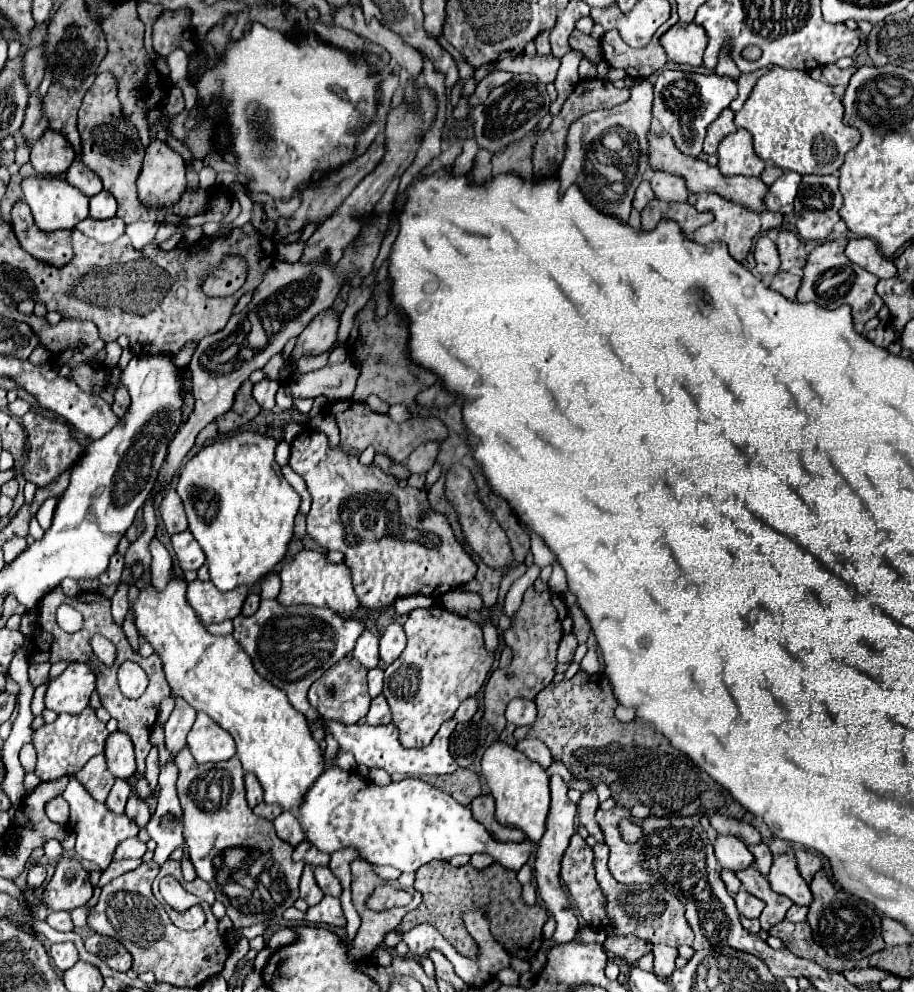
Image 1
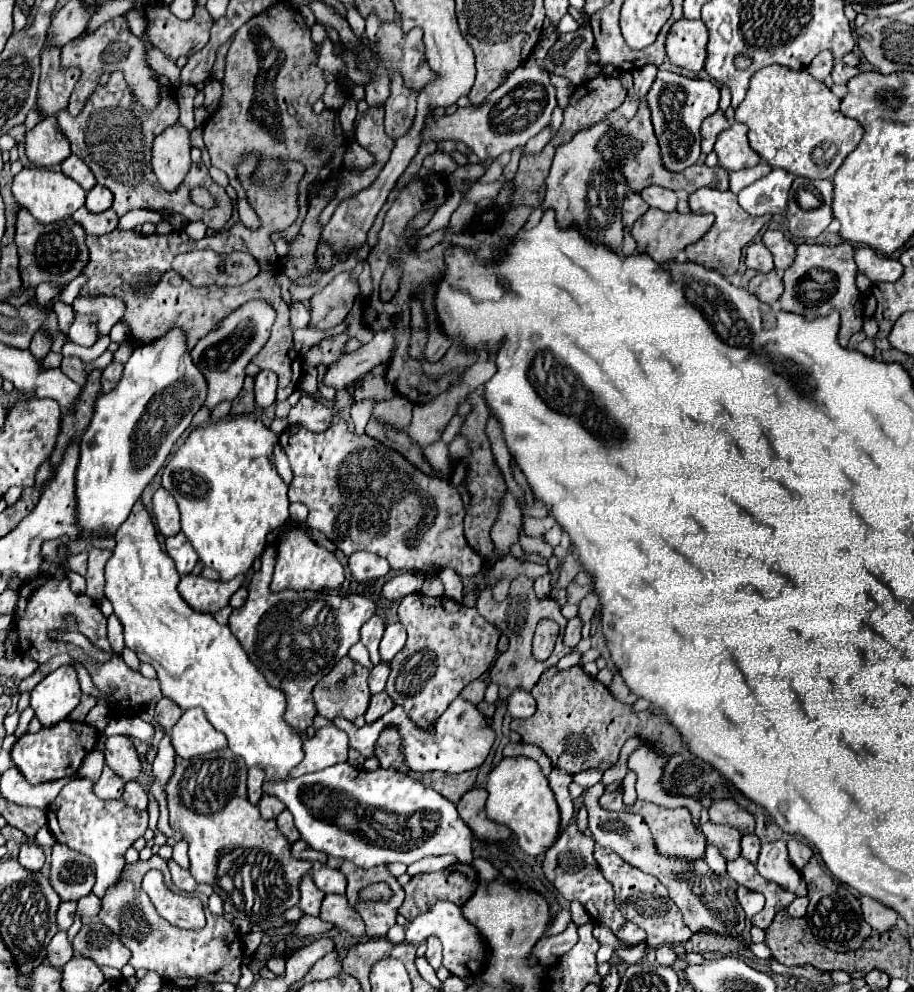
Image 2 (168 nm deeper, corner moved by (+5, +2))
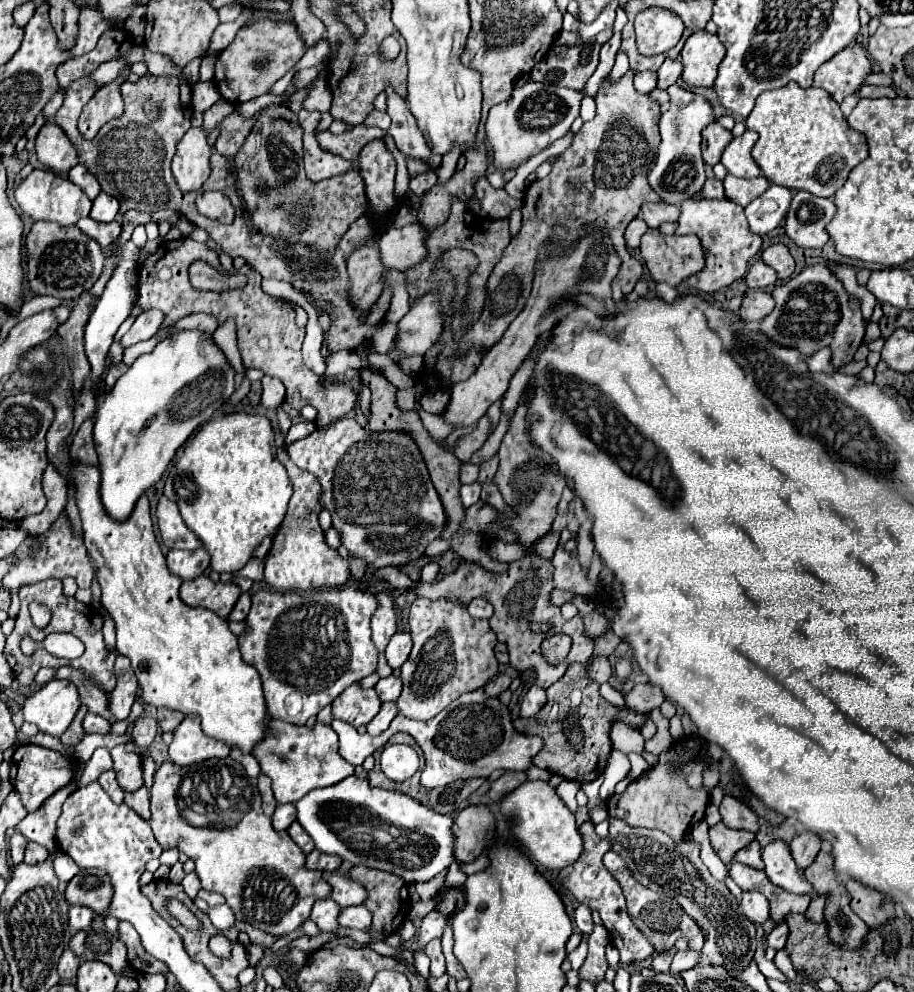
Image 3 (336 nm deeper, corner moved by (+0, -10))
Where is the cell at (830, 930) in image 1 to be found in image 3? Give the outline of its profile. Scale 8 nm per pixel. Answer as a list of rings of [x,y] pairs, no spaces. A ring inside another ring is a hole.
[[[820,851],[820,855],[816,857],[816,861],[804,871],[806,881],[810,881],[812,889],[818,895],[826,897],[826,909],[824,909],[824,923],[828,929],[828,937],[830,941],[834,941],[834,945],[842,945],[842,949],[858,949],[858,945],[864,941],[864,937],[868,935],[868,927],[866,923],[860,921],[860,917],[850,909],[850,895],[846,891],[846,887],[842,885],[842,879],[834,873],[832,869],[832,857],[830,853]]]

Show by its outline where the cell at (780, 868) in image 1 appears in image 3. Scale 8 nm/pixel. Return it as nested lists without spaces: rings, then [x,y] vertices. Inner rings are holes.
[[[774,841],[768,847],[762,849],[762,859],[764,859],[764,873],[768,875],[768,879],[790,891],[790,893],[798,893],[798,895],[814,895],[810,883],[800,875],[798,865],[794,863],[790,849],[786,843],[782,841]]]

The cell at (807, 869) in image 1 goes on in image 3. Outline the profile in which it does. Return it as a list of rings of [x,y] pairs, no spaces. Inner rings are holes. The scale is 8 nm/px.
[[[802,833],[792,839],[790,843],[792,857],[800,869],[806,869],[808,865],[814,863],[816,855],[820,853],[820,839],[812,833]]]

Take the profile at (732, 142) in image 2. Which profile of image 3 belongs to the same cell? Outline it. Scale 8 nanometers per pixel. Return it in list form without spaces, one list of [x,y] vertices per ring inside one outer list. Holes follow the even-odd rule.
[[[746,131],[744,135],[734,137],[734,141],[724,149],[722,165],[728,169],[730,175],[744,177],[744,179],[760,175],[760,167],[750,155],[756,139],[758,139],[756,131]]]

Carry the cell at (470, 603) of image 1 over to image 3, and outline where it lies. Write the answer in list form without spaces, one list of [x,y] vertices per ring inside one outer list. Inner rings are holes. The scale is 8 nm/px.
[[[562,547],[556,549],[554,559],[554,587],[577,595],[592,595],[594,585],[586,579],[586,571],[580,567],[578,559],[572,559]]]

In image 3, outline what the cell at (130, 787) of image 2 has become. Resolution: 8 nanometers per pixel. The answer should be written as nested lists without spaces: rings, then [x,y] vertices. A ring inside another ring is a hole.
[[[140,787],[138,791],[126,793],[124,803],[126,803],[128,807],[132,807],[140,817],[150,819],[150,793],[148,793],[146,787]]]

